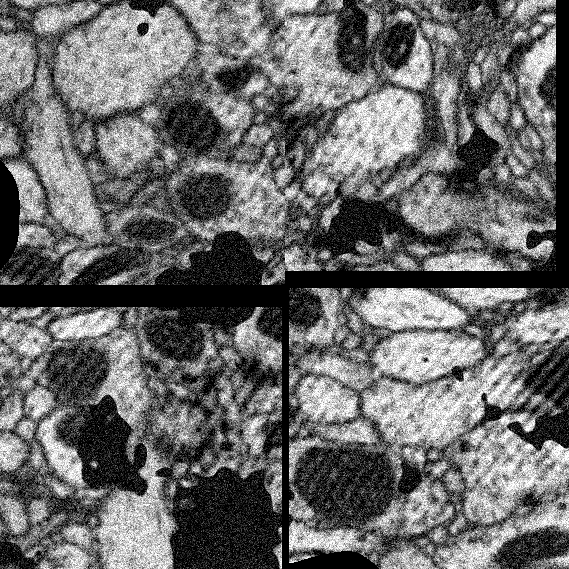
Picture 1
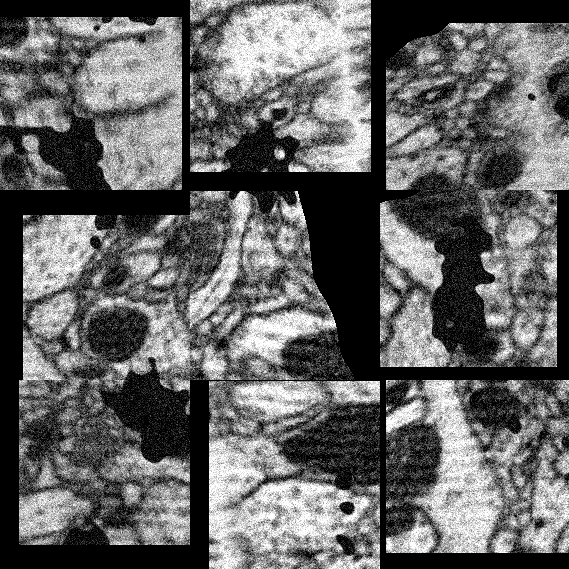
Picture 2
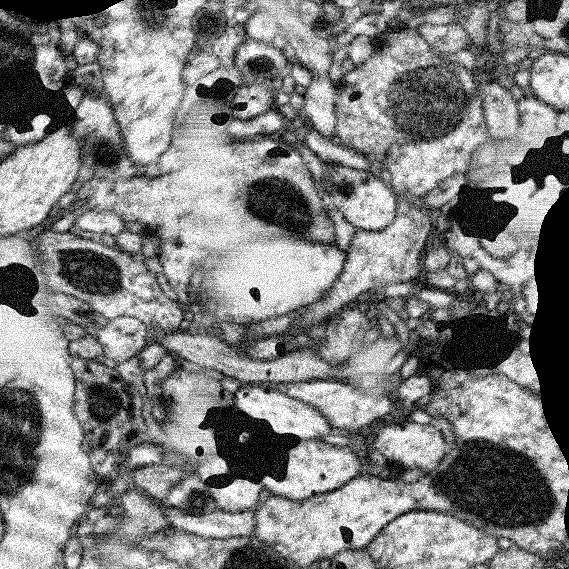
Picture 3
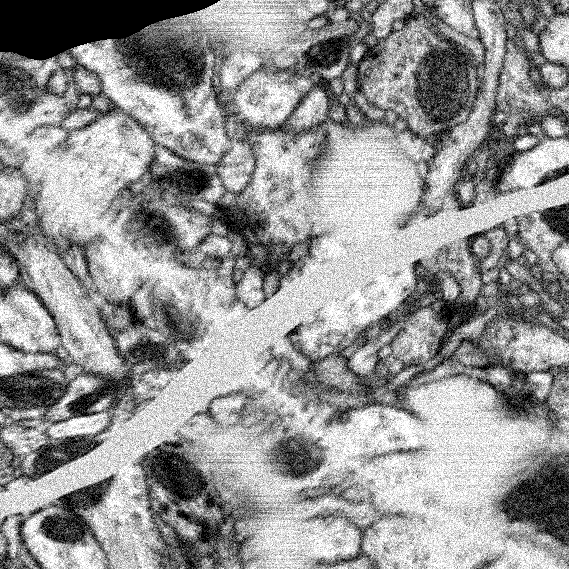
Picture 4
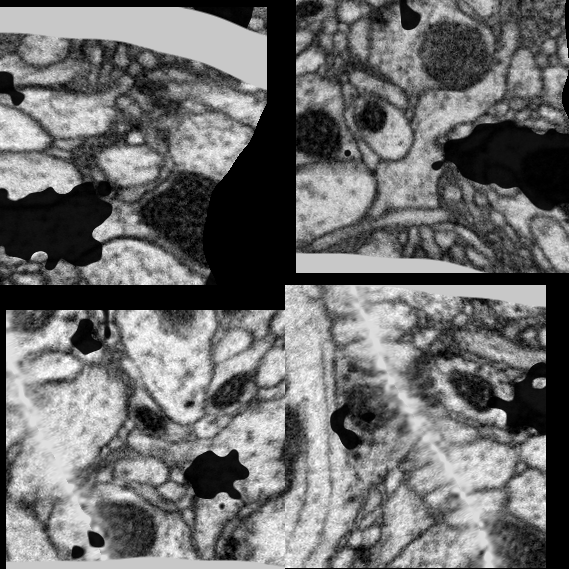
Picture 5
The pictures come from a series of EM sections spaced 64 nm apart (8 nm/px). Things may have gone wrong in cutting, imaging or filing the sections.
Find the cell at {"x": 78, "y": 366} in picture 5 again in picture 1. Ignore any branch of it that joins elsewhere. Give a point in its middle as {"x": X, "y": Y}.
{"x": 48, "y": 22}

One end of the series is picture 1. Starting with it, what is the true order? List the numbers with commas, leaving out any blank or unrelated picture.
1, 4, 2, 5, 3

